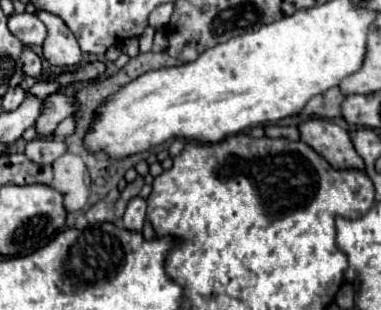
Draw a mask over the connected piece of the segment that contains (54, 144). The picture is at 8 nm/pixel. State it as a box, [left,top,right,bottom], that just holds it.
[25,139,67,163]

